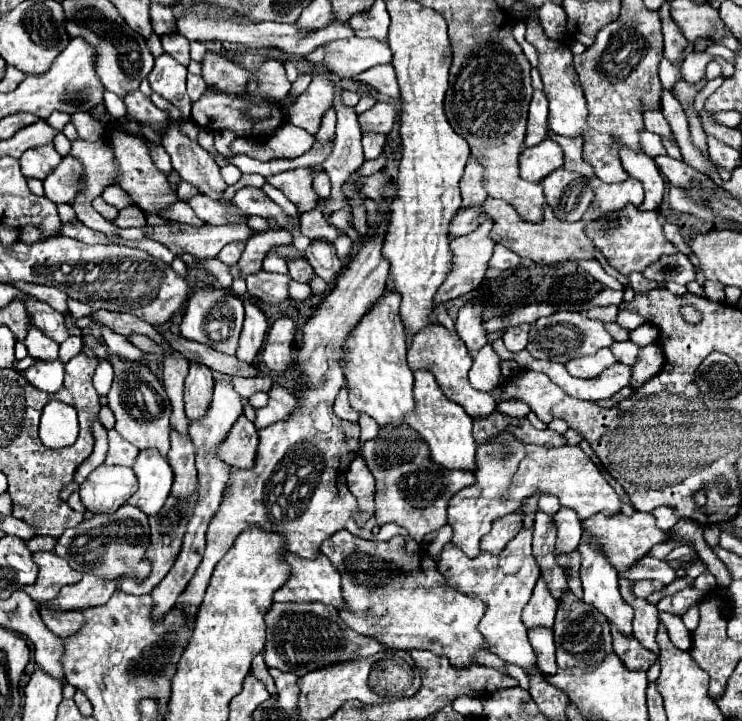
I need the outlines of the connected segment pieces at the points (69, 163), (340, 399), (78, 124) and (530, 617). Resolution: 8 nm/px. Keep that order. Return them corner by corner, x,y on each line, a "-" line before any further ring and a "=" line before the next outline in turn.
64,157
62,163
44,179
44,195
54,203
72,203
78,193
82,171
78,171
78,163
74,159
=
342,387
338,397
336,397
336,403
334,403
334,413
344,419
344,421
350,421
350,423
358,423
358,413
350,407
348,403
348,389
=
76,111
76,113
72,113
70,117
72,117
74,127
78,129
78,137
90,139
90,141
102,137
102,133
104,133
104,123
96,121
90,113
86,113
86,111
=
540,577
536,587
534,587
534,593
532,593
528,607
522,613
522,621
524,621
526,629
530,629
530,627
552,627
556,609
558,609
558,601
550,593
546,579

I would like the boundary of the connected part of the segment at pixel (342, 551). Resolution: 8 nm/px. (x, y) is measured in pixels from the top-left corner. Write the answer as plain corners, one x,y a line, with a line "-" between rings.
338,531
330,541
322,545
322,553
334,563
334,567
342,575
342,593
348,605
346,611
340,611
340,617
356,633
374,637
380,645
388,649
426,649
434,655
444,655
456,669
470,667
472,663
476,663
474,655
478,651
486,651
486,639
478,631
478,623
486,611
484,601
450,587
444,575
438,571
436,561
422,553
410,553
406,549
406,541
402,535
396,535
390,541
380,543
360,539
350,531

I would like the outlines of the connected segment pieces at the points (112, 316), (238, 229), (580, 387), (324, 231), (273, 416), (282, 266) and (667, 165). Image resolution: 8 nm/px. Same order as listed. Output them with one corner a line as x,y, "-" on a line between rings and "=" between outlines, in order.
98,309
94,311
92,315
88,315
94,323
100,323
100,325
106,325
110,327
112,331
124,335
124,337
130,337
134,333
140,333
140,335
148,335
152,337
156,343
164,343
164,339
154,331
154,327
150,323
146,323
144,319
132,315
132,313
120,313
120,311
106,311
106,309
=
248,223
238,225
202,225
202,227
186,227
186,225
158,225
148,229
148,237
164,243
170,251
182,247
182,251
190,251
190,255
216,257
218,251
232,241
246,241
254,235
254,229
=
502,339
494,341
492,347
502,359
514,359
516,363
524,363
526,369
548,371
548,377
552,381
556,381
556,385
560,385
568,395
572,395
576,399
586,399
586,401
610,399
622,387
630,387
630,381
632,381
632,367
624,365
624,363
616,363
614,367
606,369
598,379
578,379
578,377
572,377
562,363
534,359
526,349
520,351
518,355
510,355
506,351
=
316,207
308,213
302,213
300,215
300,225
302,235
310,237
310,239
324,239
324,241
330,241
330,243
334,243
338,239
338,235
344,233
336,225
328,223
328,219
320,211
320,207
=
274,387
274,391
270,391
268,397
268,405
256,411
254,425
258,429
264,429
278,421
286,421
298,409
298,399
290,395
290,391
286,391
284,387
=
268,251
268,255
264,257
262,269
268,273
288,273
288,265
282,259
278,259
278,255
274,255
274,251
=
658,155
654,157
654,163
658,165
658,169
662,171
662,175
674,183
676,187
688,187
690,179
698,179
700,183
704,183
706,187
710,187
710,179
698,171
694,171
690,165
686,165
684,161
672,159
670,155

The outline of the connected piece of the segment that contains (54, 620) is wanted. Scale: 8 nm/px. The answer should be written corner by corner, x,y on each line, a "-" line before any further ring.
48,603
40,605
40,617
44,625
58,637
66,633
70,635
70,631
78,631
78,627
82,627
80,611
60,611
60,609
52,609

